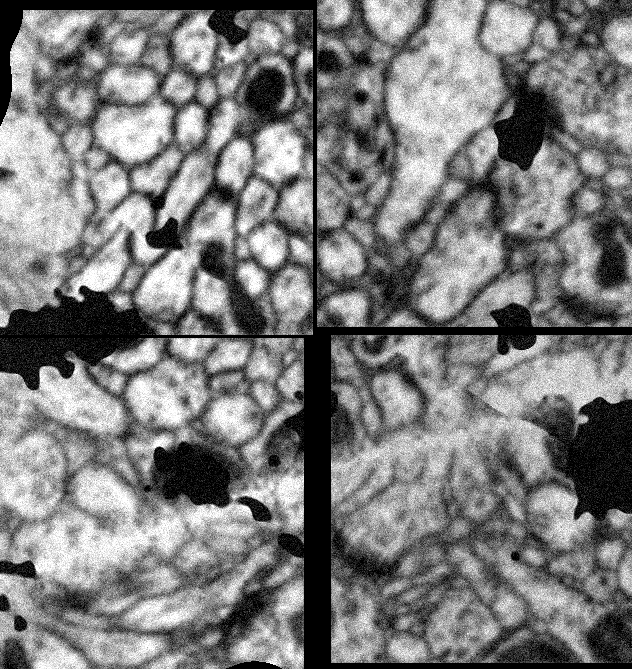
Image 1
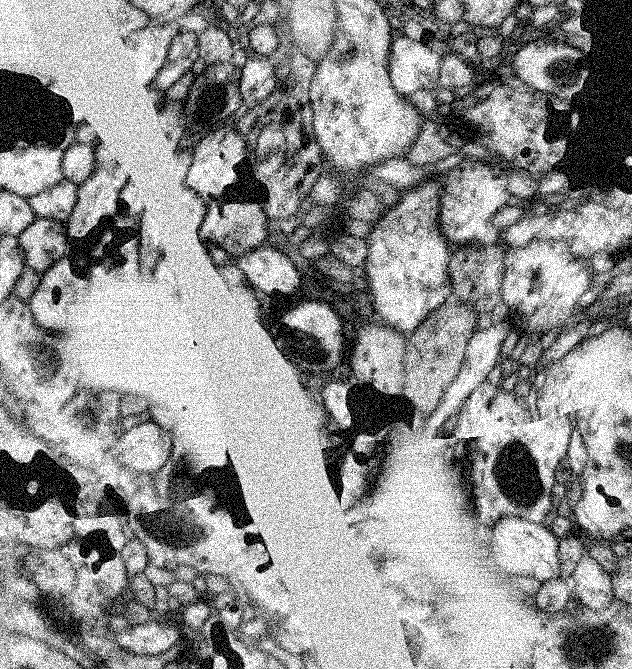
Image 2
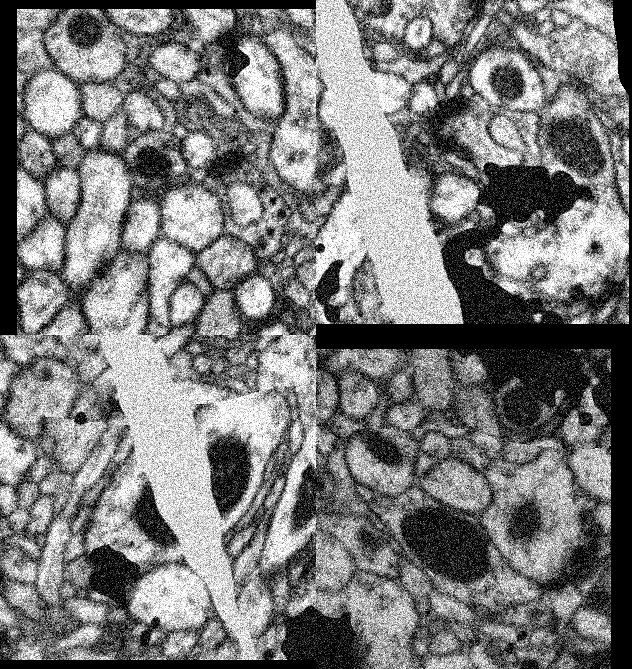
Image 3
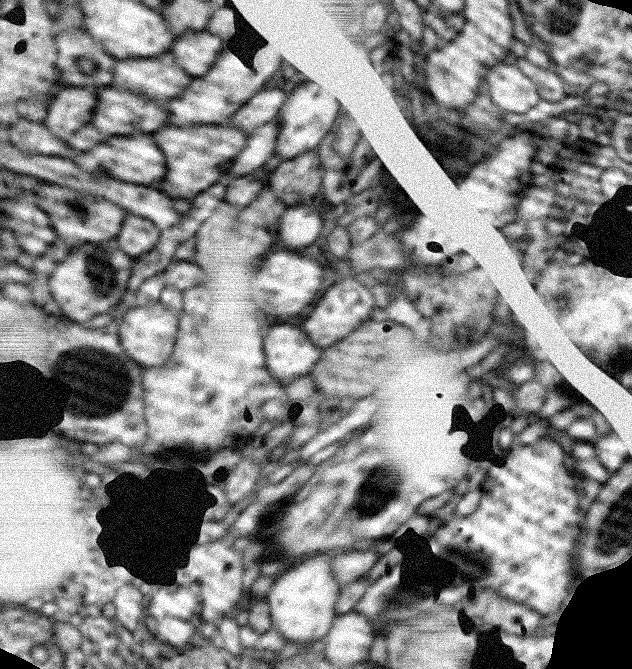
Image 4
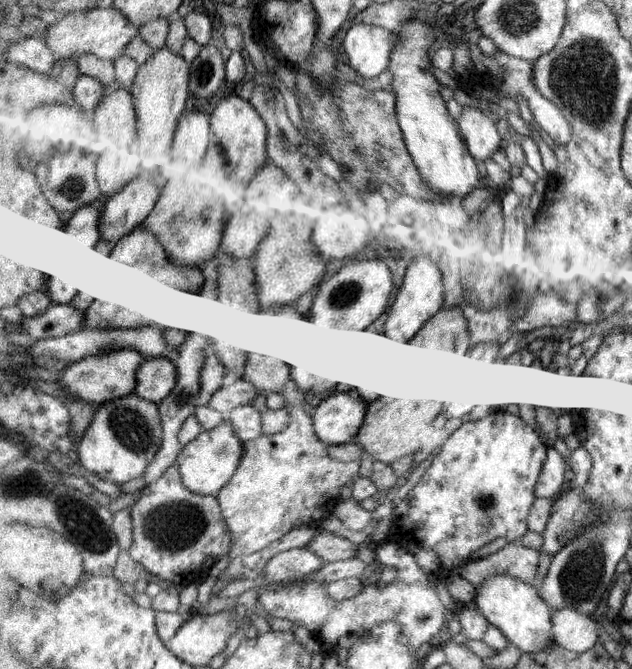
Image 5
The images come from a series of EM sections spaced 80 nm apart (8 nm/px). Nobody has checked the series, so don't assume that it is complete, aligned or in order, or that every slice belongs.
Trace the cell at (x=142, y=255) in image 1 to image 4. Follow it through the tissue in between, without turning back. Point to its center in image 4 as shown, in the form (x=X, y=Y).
(x=125, y=112)

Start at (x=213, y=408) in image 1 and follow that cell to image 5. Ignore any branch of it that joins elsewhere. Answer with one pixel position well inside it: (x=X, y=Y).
(x=208, y=464)

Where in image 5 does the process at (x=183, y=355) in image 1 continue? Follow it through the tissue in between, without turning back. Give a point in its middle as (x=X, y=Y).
(x=157, y=378)

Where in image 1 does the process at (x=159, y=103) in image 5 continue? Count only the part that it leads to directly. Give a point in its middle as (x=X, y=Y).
(x=196, y=178)

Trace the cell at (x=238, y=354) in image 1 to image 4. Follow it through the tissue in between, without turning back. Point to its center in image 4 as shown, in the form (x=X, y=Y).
(x=188, y=275)

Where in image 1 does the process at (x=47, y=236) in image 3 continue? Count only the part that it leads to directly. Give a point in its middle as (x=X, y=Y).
(x=156, y=176)

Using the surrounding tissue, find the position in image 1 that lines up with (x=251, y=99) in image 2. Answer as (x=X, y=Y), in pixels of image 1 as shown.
(x=305, y=88)

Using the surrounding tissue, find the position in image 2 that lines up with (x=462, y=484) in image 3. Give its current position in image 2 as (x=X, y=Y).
(x=150, y=442)

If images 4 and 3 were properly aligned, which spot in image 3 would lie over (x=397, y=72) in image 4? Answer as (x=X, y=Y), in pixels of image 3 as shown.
(x=250, y=179)

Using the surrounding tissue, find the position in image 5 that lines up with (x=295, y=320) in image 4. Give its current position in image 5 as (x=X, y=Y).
(x=342, y=394)

